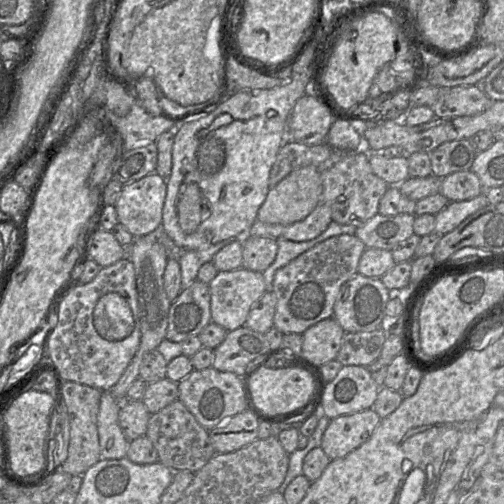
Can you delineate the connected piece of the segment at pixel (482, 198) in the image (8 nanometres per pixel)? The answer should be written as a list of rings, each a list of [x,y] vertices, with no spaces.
[[[485,193],[472,199],[449,202],[448,205],[435,215],[433,233],[445,235],[453,231],[467,217],[489,204]]]

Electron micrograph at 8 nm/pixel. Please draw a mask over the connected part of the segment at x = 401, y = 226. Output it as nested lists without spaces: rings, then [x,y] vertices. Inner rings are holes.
[[[378,213],[363,226],[357,227],[355,235],[366,248],[392,251],[414,234],[415,216],[415,214],[384,216]]]

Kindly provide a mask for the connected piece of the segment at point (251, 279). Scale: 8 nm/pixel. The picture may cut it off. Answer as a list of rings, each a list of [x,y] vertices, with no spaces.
[[[242,267],[218,272],[208,286],[211,322],[226,331],[244,326],[251,306],[266,292],[263,274]]]

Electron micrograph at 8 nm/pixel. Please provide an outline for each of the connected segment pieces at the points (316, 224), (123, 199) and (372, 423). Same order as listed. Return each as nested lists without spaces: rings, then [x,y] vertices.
[[[319,202],[316,208],[303,220],[290,225],[268,224],[256,220],[249,229],[252,237],[283,238],[294,242],[312,240],[321,235],[332,222],[331,208]]]
[[[156,172],[123,185],[122,193],[114,205],[118,223],[134,238],[159,230],[165,198],[166,180]]]
[[[372,408],[330,419],[320,447],[330,460],[342,458],[365,443],[380,420]]]

